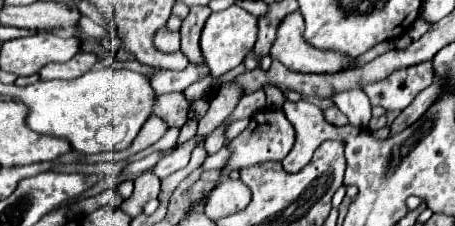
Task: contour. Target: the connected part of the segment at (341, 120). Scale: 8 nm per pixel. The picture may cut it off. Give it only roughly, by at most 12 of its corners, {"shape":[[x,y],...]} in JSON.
{"shape":[[336,106],[324,110],[324,118],[334,126],[346,126],[346,118]]}

